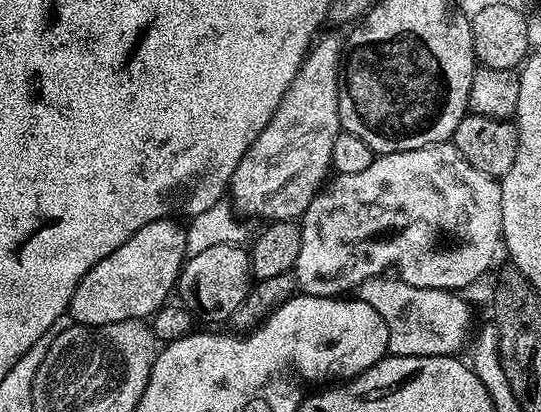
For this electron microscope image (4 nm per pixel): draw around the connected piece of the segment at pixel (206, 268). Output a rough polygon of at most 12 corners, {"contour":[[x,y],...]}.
{"contour":[[249,249],[189,255],[176,290],[191,311],[225,323],[251,285]]}

